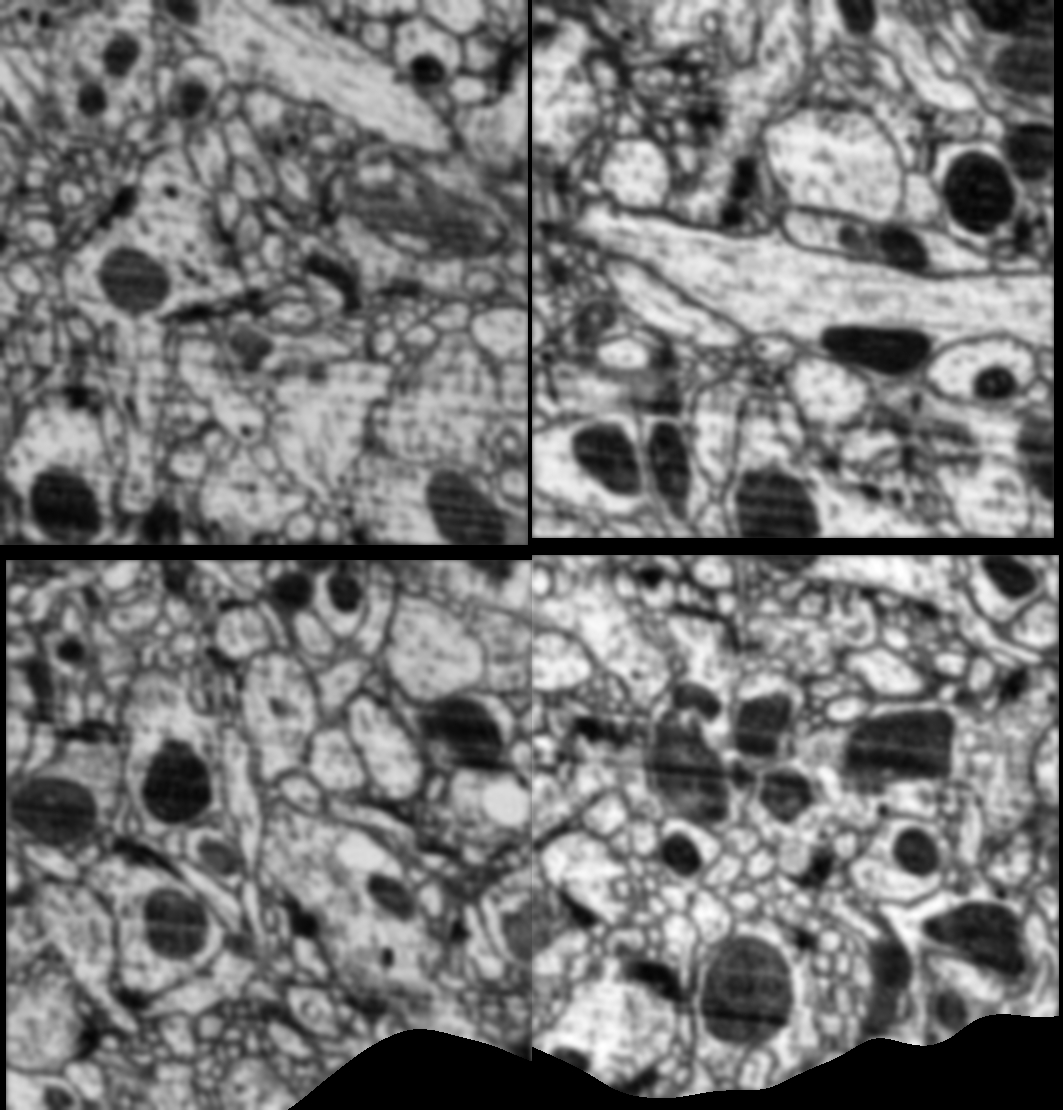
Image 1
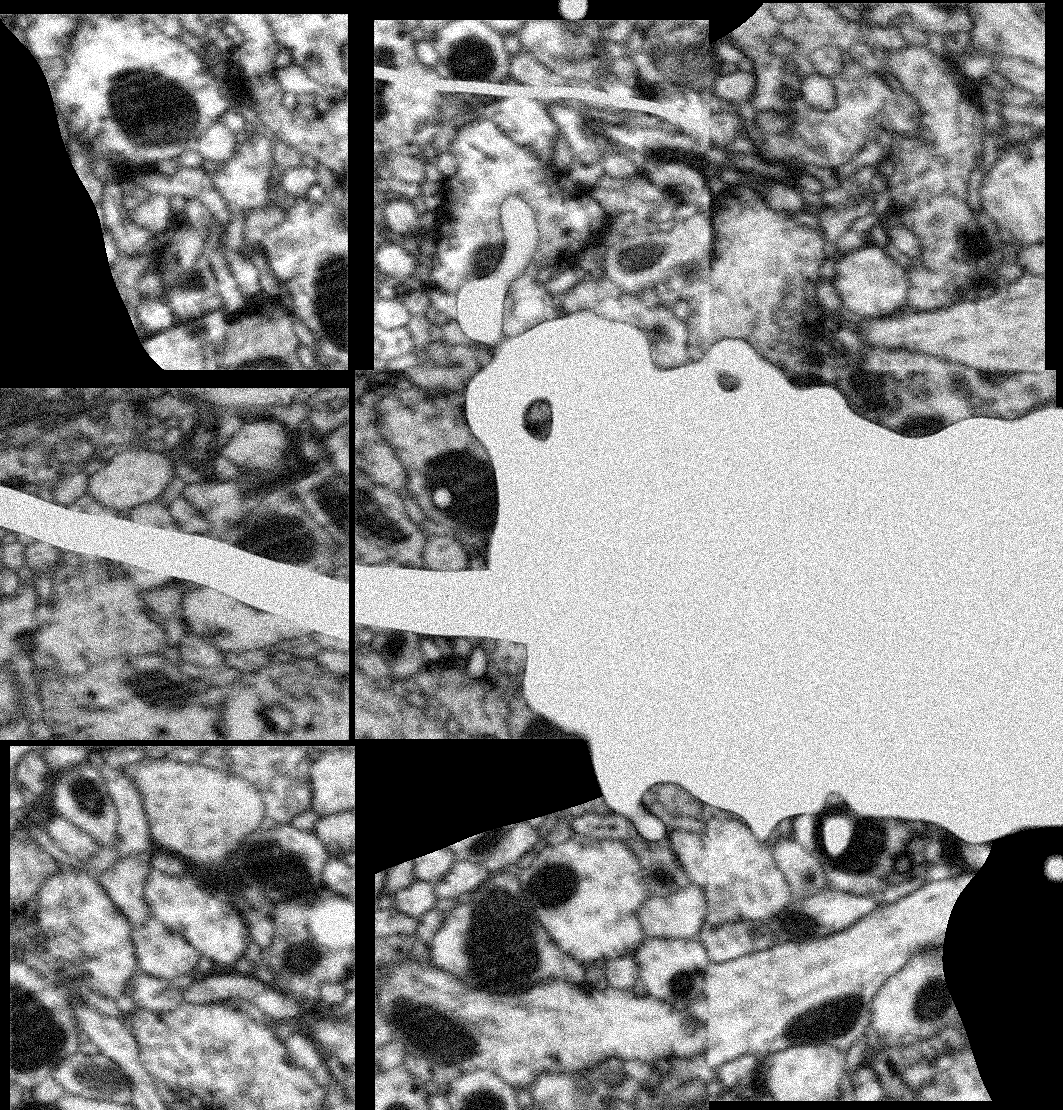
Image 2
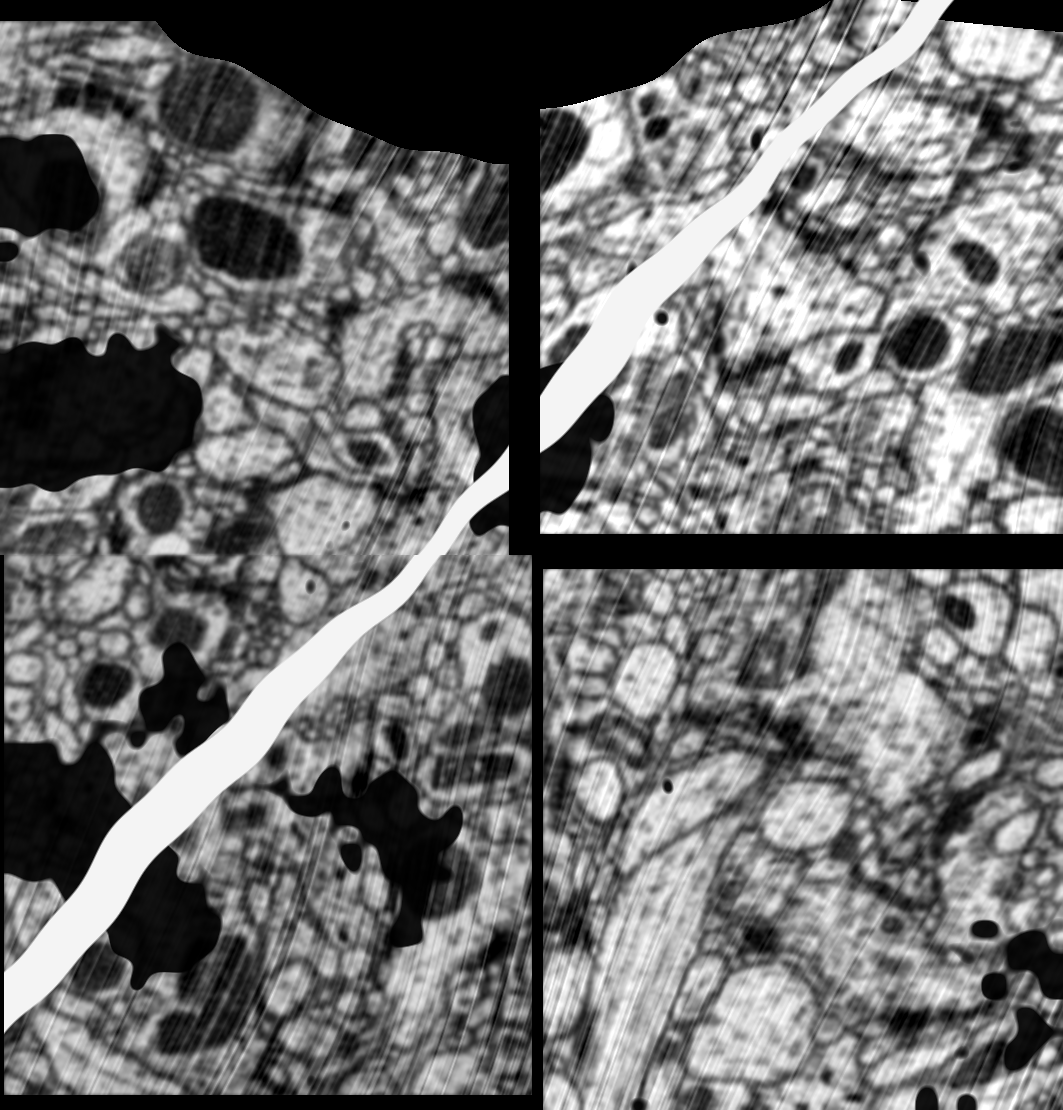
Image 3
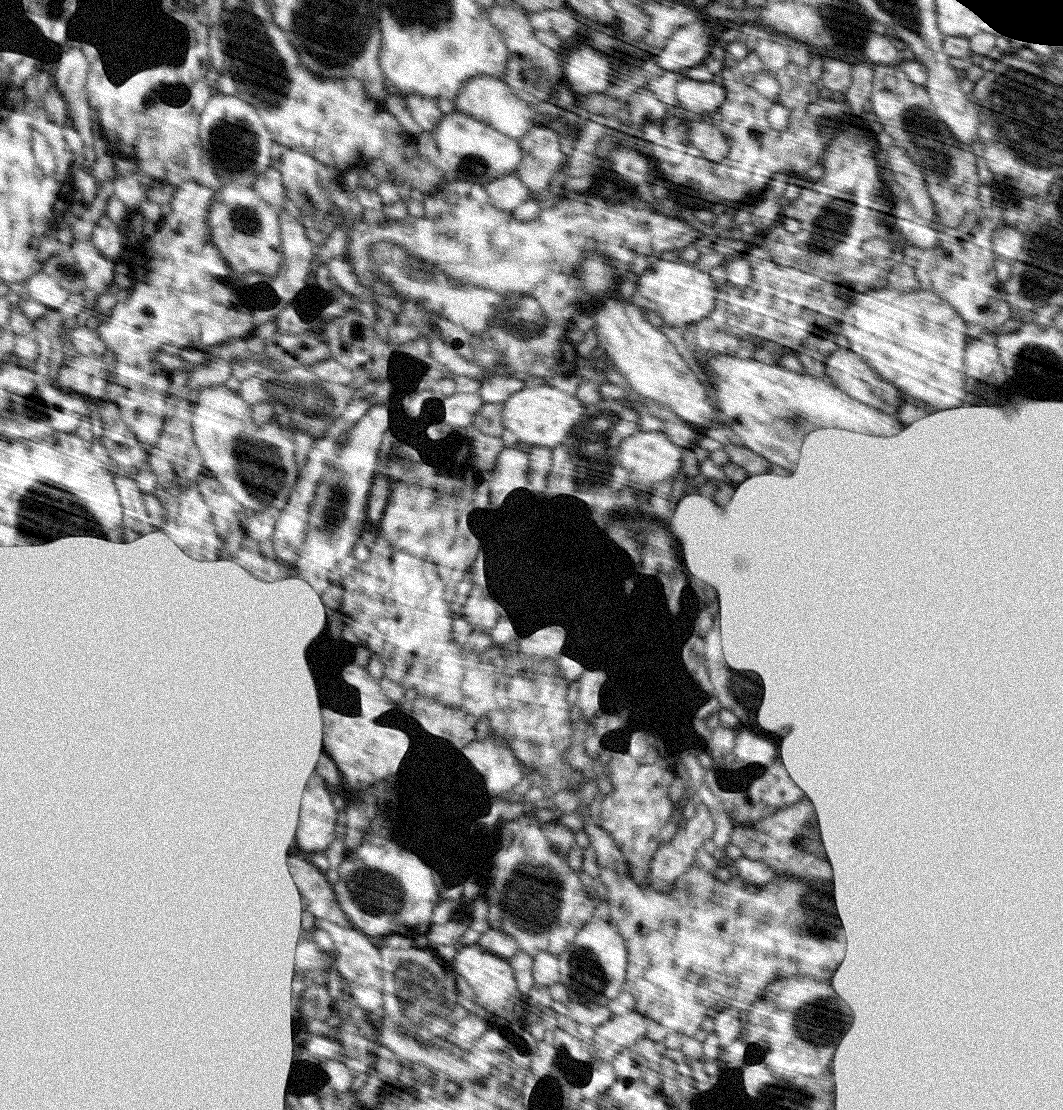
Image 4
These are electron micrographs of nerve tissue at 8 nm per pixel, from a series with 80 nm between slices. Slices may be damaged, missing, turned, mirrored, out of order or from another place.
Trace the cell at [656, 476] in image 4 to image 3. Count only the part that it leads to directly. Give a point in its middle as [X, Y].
[597, 790]

